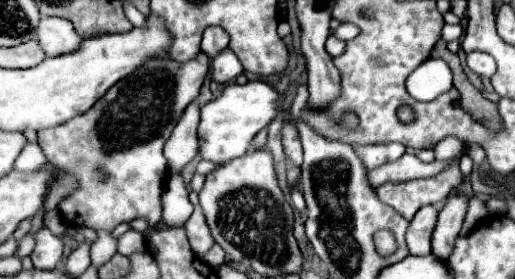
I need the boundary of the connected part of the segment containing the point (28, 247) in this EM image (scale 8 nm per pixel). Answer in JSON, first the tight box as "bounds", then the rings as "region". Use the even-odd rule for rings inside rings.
{"bounds":[16,234,34,258],"region":[[[26,234],[20,242],[18,242],[18,250],[16,250],[16,256],[24,258],[24,256],[30,256],[34,250],[34,234]]]}

